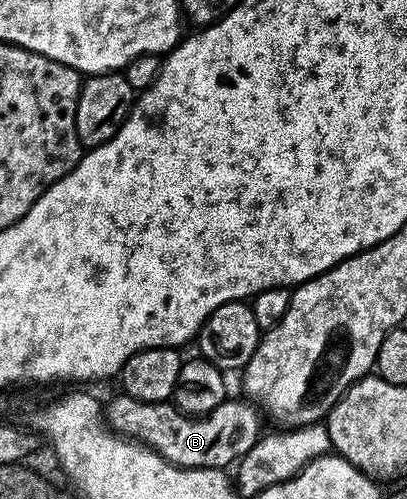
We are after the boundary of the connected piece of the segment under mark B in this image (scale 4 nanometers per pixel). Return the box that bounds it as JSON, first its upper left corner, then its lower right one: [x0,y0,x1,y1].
[104,395,260,469]

